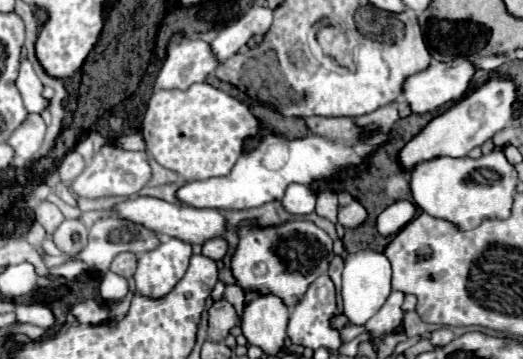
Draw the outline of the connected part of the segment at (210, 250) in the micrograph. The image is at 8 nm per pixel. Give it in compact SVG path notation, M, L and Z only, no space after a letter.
M214 237L202 245L202 255L210 257L214 261L220 261L226 255L226 251L228 251L228 243L220 237Z

